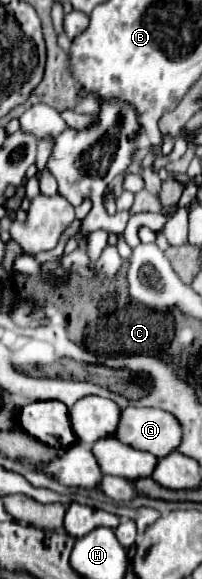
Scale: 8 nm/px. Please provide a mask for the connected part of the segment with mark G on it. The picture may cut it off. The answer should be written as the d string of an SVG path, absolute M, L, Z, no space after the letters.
M125 407L121 409L115 439L125 445L133 445L139 451L163 457L175 451L181 443L181 425L171 413L161 409Z

